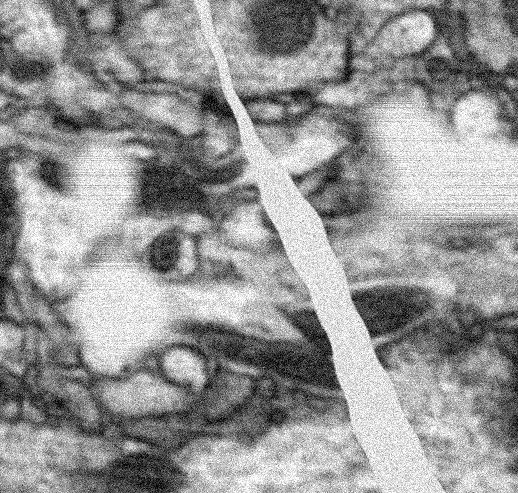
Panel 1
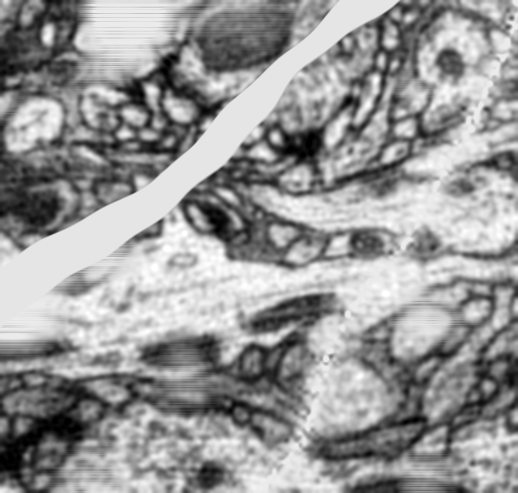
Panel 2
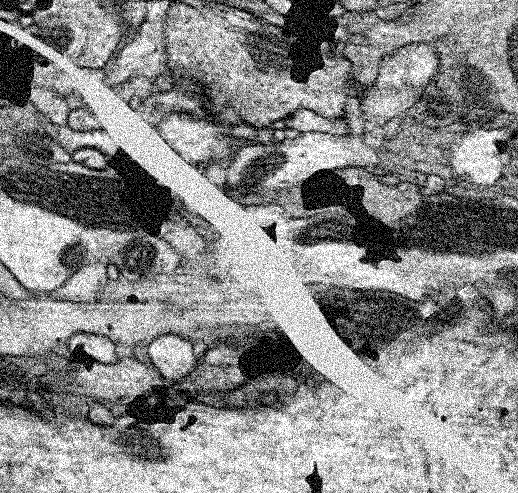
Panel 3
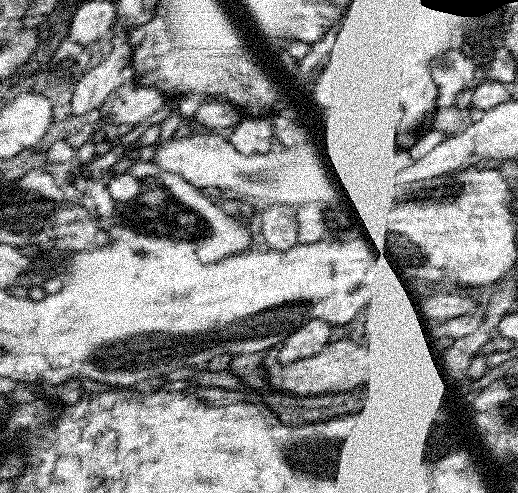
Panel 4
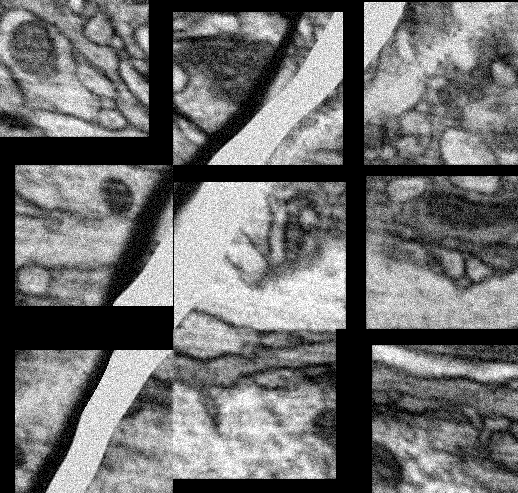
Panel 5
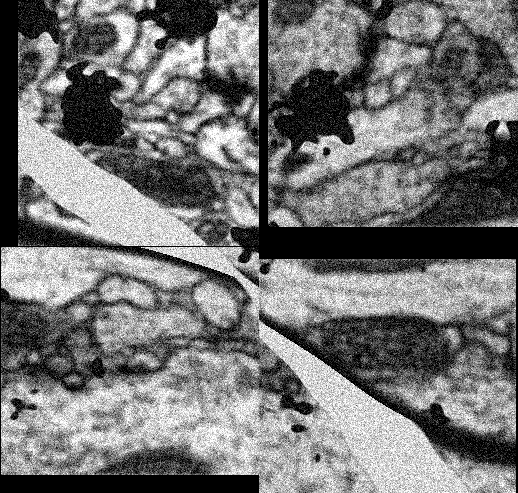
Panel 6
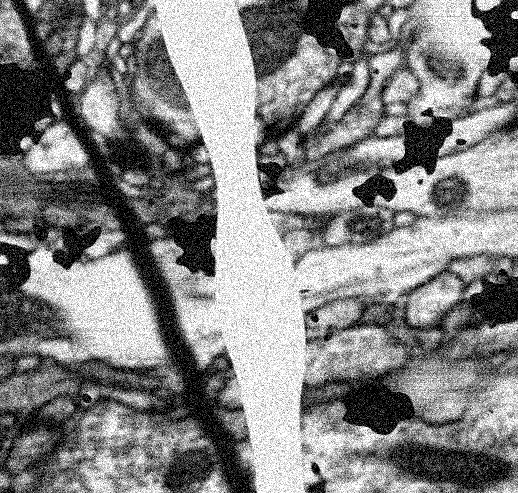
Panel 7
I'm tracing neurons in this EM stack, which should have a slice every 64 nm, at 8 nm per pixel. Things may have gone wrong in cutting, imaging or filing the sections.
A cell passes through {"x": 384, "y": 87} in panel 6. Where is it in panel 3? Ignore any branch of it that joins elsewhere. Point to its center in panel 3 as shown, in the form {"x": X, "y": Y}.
{"x": 373, "y": 134}

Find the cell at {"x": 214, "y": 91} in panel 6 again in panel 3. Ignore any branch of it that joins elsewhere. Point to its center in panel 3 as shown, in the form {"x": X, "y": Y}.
{"x": 149, "y": 116}

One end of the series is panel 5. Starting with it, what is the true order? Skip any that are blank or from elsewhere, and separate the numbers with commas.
5, 7, 2, 4, 1, 3, 6

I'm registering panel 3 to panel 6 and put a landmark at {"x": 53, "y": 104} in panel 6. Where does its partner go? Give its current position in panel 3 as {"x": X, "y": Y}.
{"x": 1, "y": 109}

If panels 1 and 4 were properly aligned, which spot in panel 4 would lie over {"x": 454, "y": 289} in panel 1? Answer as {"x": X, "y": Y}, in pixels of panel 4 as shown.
{"x": 50, "y": 348}

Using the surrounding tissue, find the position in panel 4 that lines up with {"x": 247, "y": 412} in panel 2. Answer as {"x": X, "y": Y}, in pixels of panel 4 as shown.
{"x": 194, "y": 391}

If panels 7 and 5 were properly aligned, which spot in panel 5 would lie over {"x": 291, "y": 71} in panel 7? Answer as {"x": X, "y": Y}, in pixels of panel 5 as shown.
{"x": 223, "y": 105}

